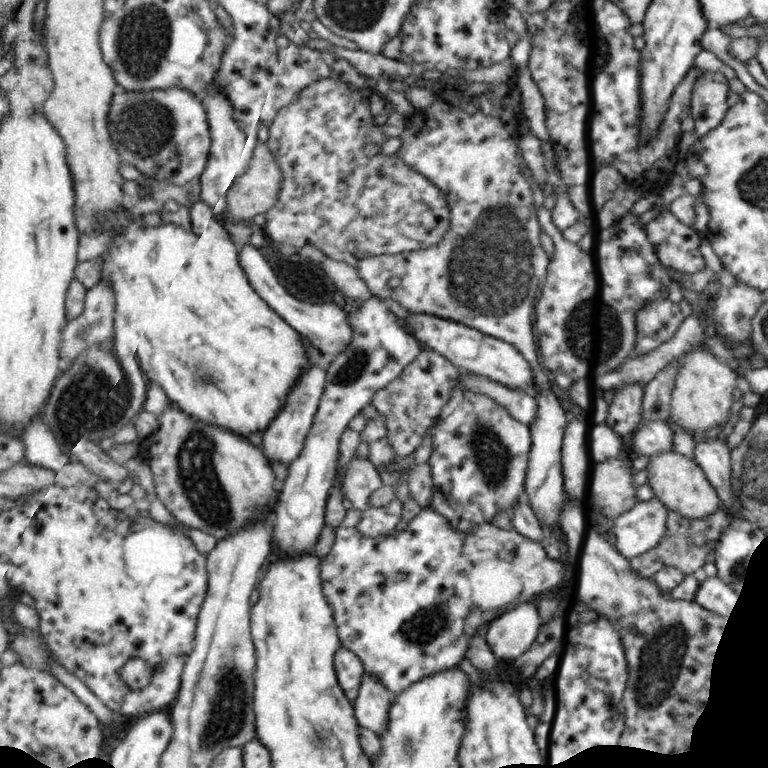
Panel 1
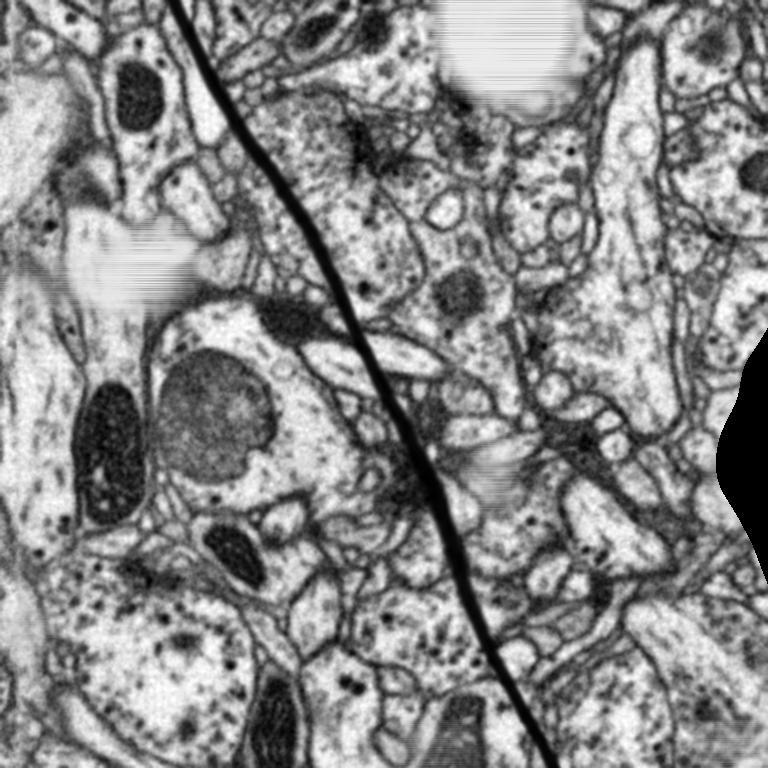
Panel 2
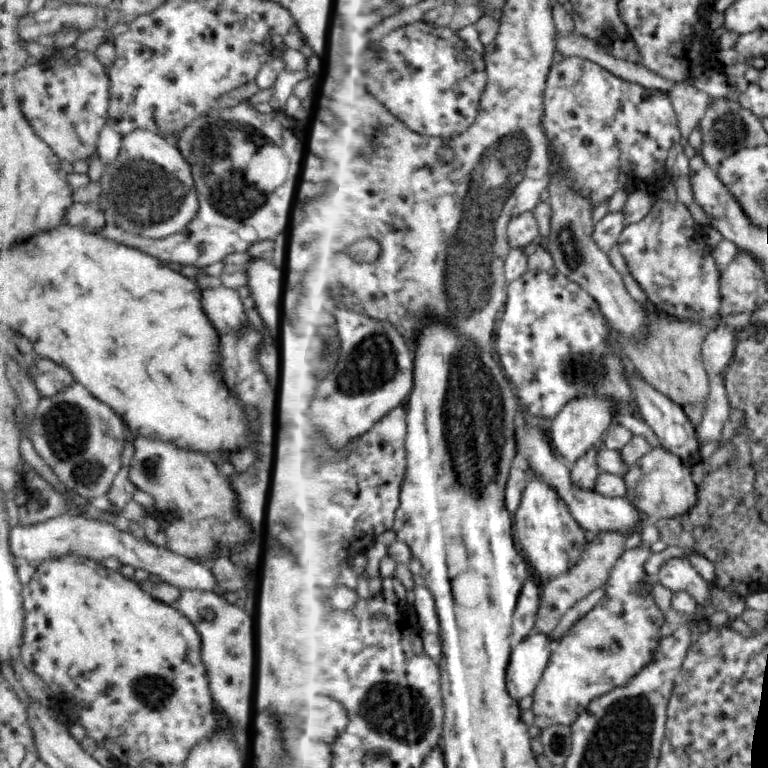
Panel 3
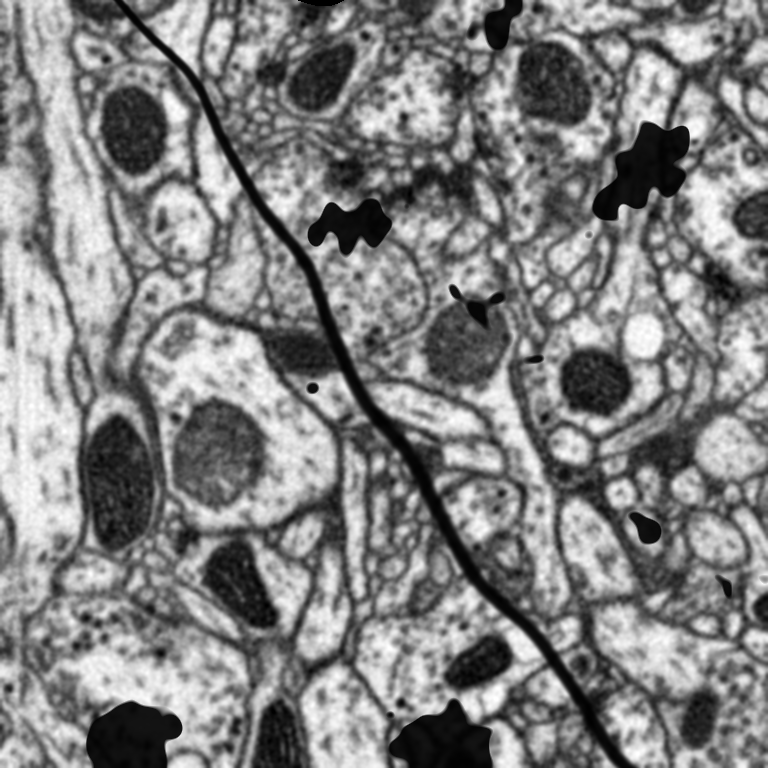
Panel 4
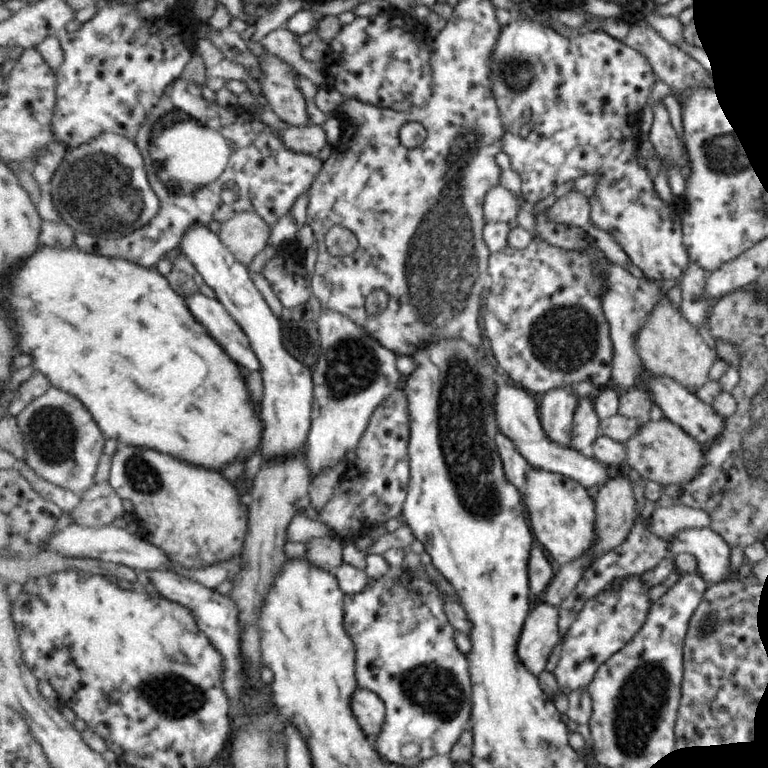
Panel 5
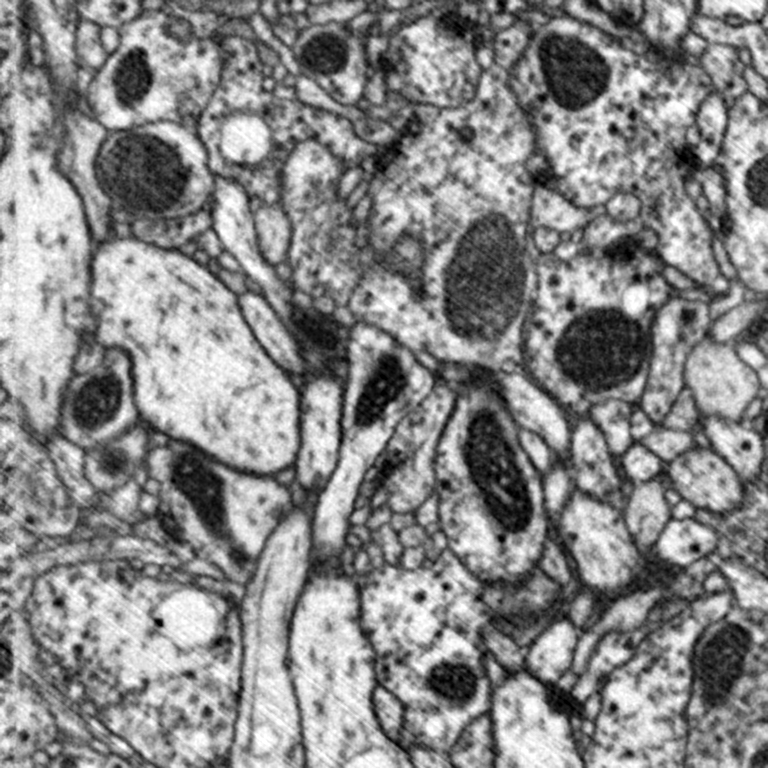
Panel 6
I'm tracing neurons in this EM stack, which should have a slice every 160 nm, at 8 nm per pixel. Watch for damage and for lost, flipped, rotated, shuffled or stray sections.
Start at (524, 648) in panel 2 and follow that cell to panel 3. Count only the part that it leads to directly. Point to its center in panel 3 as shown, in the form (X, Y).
(529, 660)

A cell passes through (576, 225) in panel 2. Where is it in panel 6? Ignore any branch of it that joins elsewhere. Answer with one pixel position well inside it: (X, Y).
(551, 209)

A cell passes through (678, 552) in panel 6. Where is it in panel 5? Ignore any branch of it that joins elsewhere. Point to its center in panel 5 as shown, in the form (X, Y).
(665, 522)

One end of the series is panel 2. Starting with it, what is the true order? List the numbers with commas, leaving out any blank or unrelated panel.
2, 4, 1, 6, 5, 3

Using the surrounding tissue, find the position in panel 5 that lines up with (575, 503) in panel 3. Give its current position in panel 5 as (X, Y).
(575, 472)

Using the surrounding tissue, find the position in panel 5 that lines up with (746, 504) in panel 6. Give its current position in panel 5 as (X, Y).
(717, 482)

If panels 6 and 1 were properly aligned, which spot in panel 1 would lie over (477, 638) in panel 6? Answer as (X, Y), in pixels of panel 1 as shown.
(446, 606)

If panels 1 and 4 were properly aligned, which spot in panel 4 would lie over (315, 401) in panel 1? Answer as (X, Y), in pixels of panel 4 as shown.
(338, 474)

